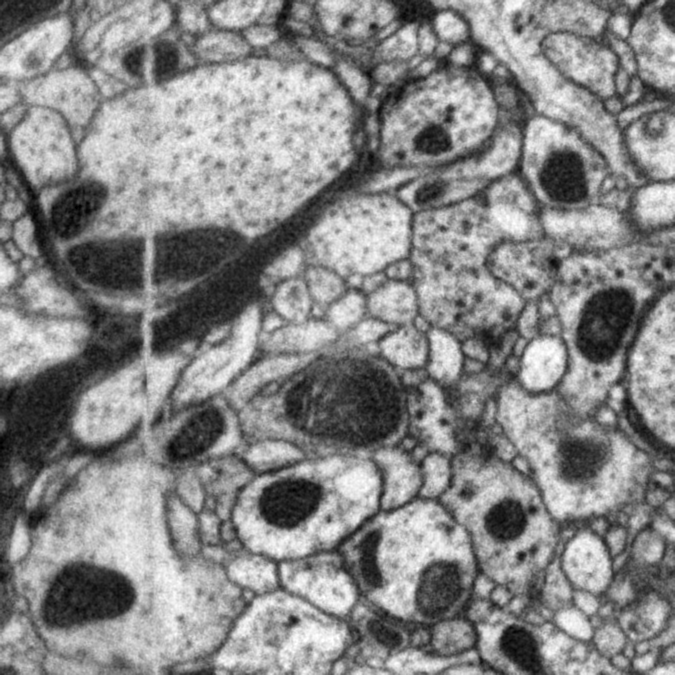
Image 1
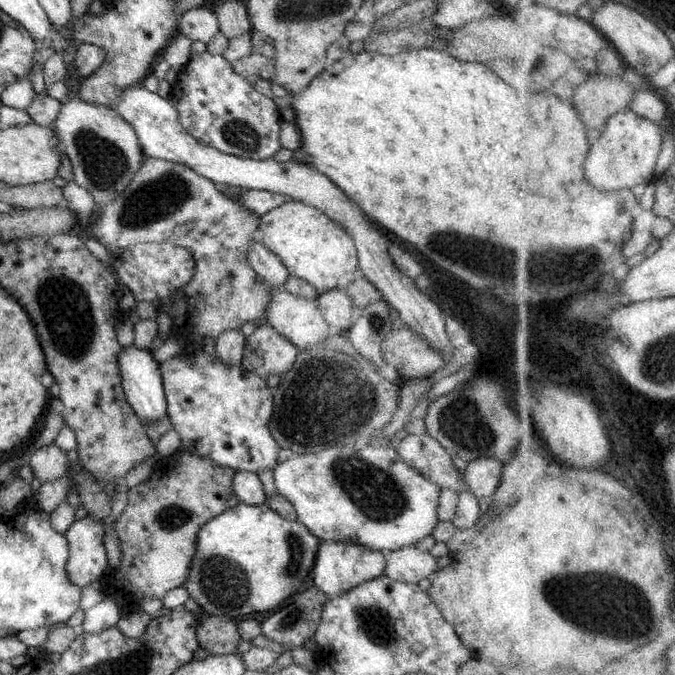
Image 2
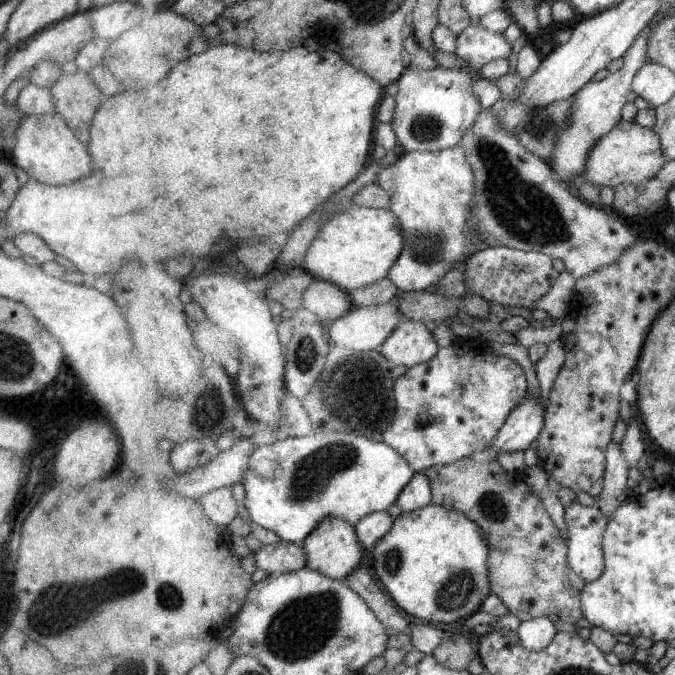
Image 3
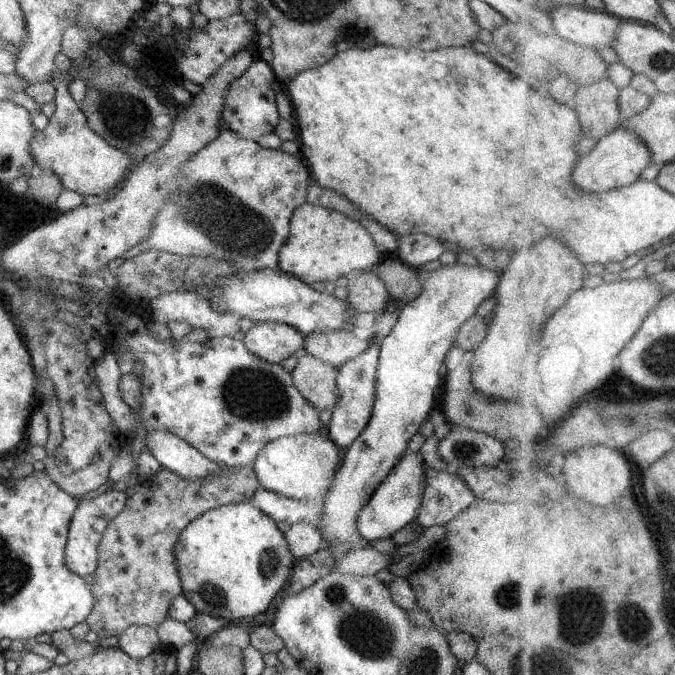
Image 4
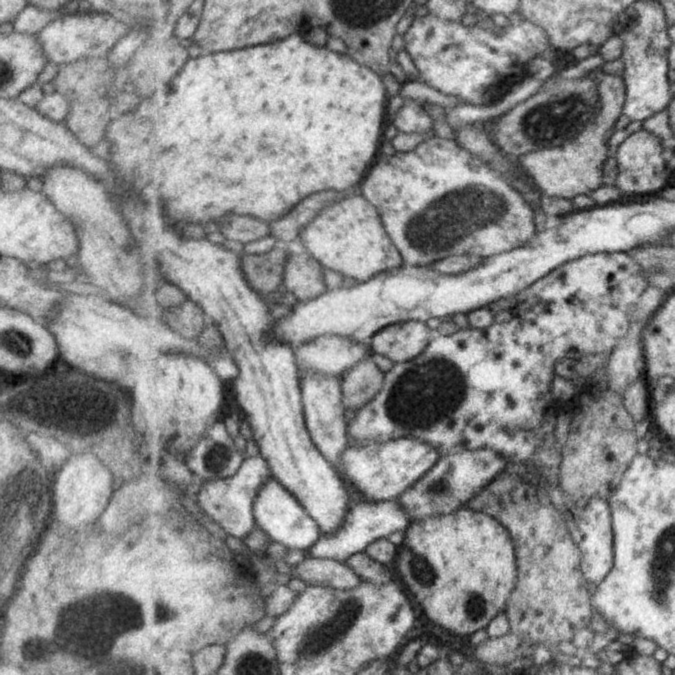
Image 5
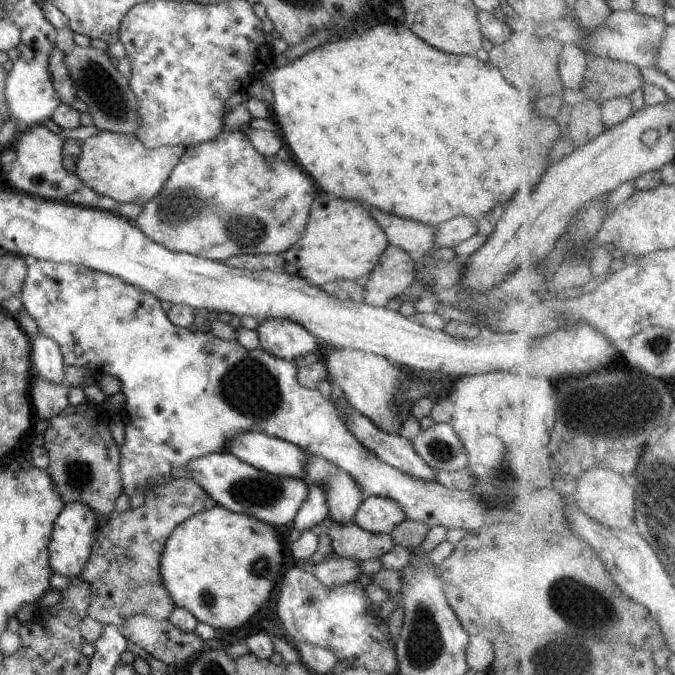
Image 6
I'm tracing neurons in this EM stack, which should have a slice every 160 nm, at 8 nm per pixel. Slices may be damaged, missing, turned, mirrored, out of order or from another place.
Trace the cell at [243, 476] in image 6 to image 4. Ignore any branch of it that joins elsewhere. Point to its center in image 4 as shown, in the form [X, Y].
[173, 454]

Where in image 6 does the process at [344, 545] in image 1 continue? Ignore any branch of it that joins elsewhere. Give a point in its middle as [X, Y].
[220, 566]

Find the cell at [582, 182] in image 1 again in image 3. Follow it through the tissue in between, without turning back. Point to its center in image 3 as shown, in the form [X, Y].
[598, 109]

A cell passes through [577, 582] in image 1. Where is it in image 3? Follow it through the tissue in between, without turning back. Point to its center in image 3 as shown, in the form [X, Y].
[587, 526]

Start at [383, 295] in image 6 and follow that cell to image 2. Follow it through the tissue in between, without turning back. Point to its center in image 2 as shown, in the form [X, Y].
[334, 308]

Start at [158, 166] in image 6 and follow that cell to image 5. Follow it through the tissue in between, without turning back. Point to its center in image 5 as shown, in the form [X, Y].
[575, 170]

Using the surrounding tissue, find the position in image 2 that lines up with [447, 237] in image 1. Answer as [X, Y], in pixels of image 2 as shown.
[226, 237]

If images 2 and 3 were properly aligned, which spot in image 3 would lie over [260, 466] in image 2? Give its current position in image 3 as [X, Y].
[413, 461]

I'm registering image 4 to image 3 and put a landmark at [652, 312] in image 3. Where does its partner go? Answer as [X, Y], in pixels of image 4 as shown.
[22, 312]

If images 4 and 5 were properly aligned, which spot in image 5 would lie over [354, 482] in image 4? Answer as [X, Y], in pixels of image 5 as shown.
[321, 491]

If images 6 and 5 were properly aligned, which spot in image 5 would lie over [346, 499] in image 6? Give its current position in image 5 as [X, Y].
[331, 508]

